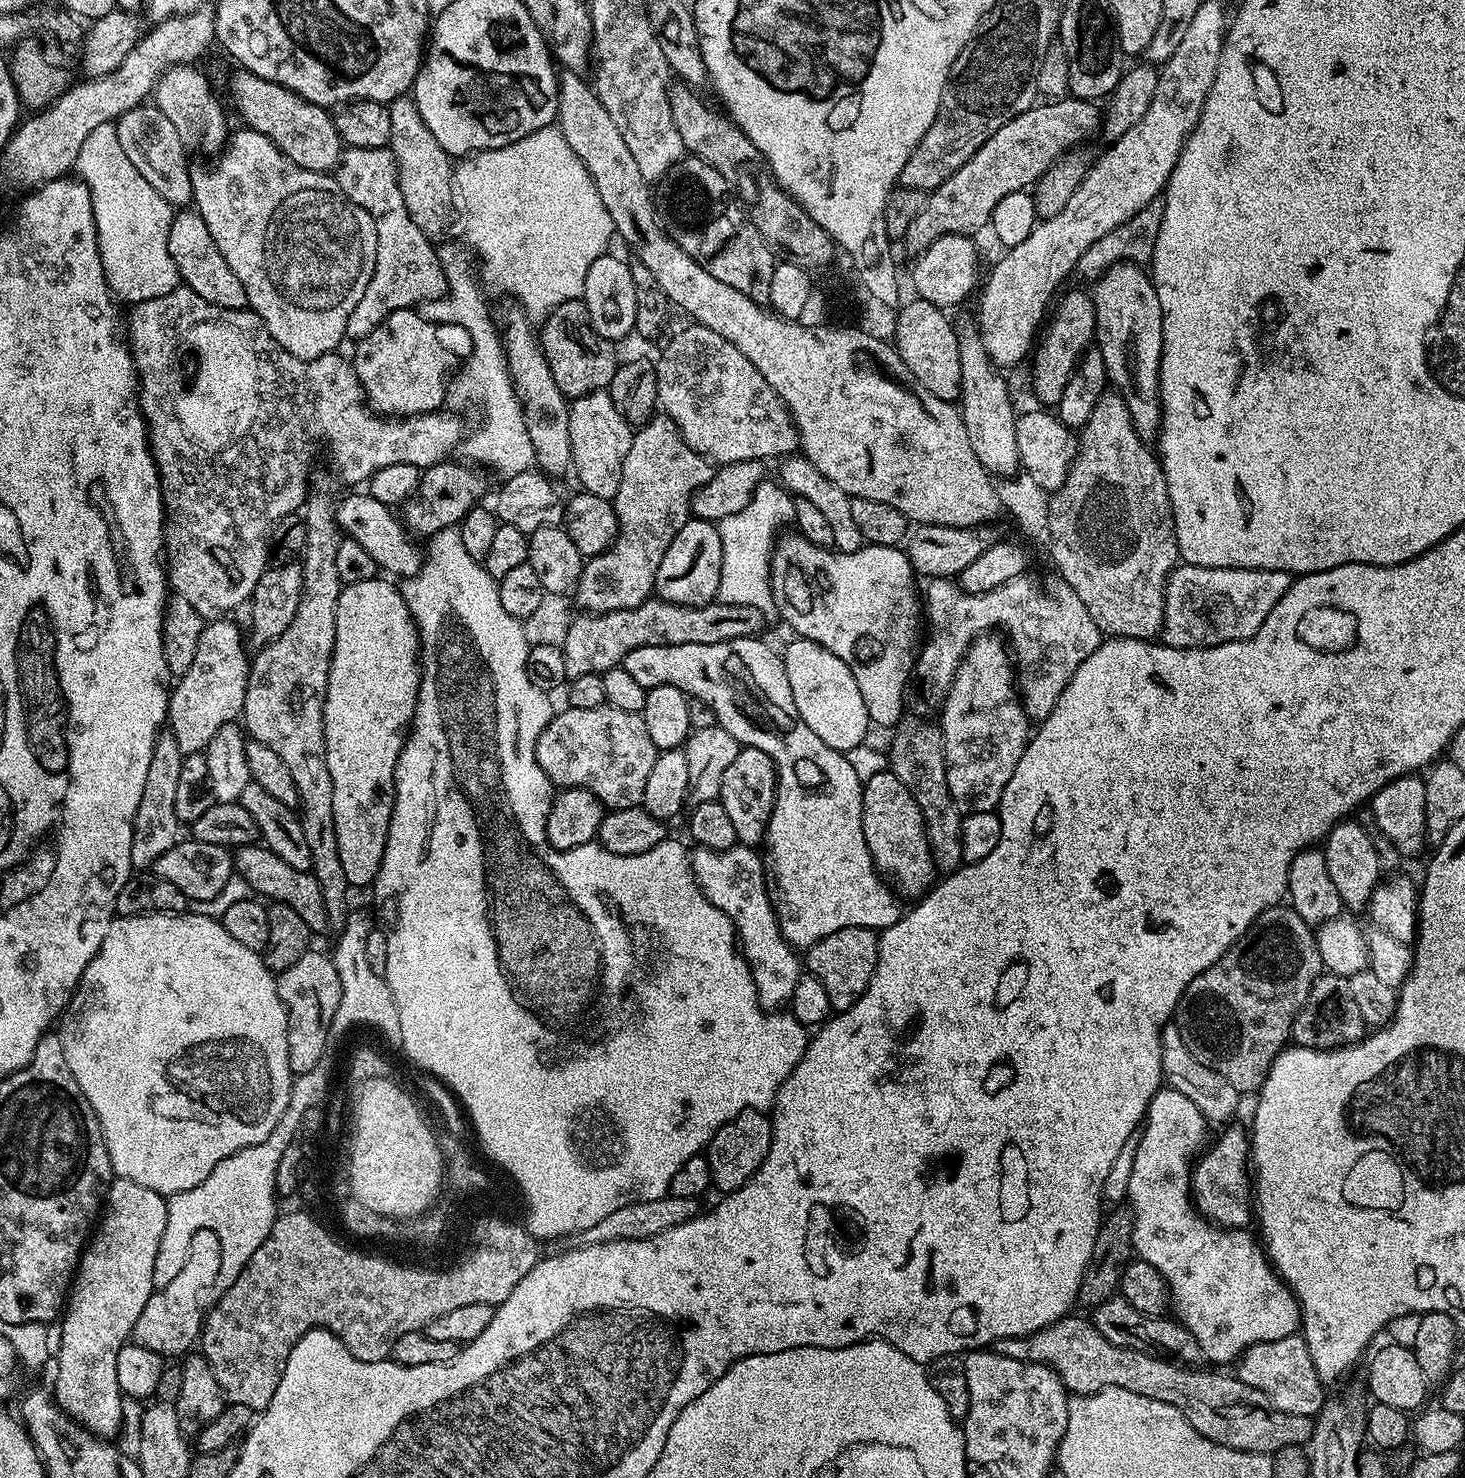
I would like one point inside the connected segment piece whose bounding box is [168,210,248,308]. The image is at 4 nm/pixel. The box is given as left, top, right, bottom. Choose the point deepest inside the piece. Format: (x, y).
(202, 269)

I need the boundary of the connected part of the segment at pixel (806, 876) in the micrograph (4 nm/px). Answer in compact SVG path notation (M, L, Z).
M751 636L734 638L730 642L714 642L713 644L638 646L638 650L630 650L630 654L626 654L622 667L646 689L669 684L670 686L678 686L678 690L682 690L693 700L706 702L706 706L710 706L710 710L714 710L716 723L730 734L734 734L734 738L741 746L757 748L772 756L772 760L776 764L776 797L774 798L774 806L770 814L766 837L766 845L768 844L766 872L770 877L772 909L776 912L776 921L782 932L782 938L787 944L791 944L797 950L807 950L822 938L826 938L826 934L834 934L834 930L842 930L843 928L883 930L894 926L894 922L900 920L902 907L900 908L899 902L901 903L901 901L898 899L897 893L887 883L884 885L880 881L883 880L881 873L876 871L876 864L873 863L870 850L866 846L866 834L862 830L862 794L864 793L864 785L861 778L854 772L853 767L850 766L845 753L826 746L826 742L822 742L822 738L818 738L818 734L814 734L814 730L810 730L810 726L806 726L806 722L802 722L802 718L798 714L798 706L794 706L794 694L790 694L790 678L786 678L784 662L779 651L775 652L770 645L763 644L760 638L753 638Z

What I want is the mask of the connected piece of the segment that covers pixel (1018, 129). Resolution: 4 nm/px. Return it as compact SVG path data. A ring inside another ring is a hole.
M1056 98L1051 102L1040 102L1035 106L1026 109L1022 114L1010 118L998 130L994 130L992 137L973 154L942 186L938 186L933 192L928 193L926 206L914 218L912 225L907 228L903 242L910 254L919 254L932 243L944 235L960 233L964 236L975 237L975 232L980 232L989 227L992 223L994 206L1006 198L1006 194L1025 191L1029 186L1035 185L1051 164L1056 163L1065 152L1080 146L1087 136L1092 136L1101 131L1102 108L1099 103L1090 100L1077 100L1075 98Z

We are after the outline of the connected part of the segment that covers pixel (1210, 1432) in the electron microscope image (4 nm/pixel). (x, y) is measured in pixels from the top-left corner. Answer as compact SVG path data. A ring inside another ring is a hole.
M1076 1315L1063 1316L1028 1336L997 1340L994 1351L1022 1362L1048 1364L1063 1378L1069 1393L1078 1396L1089 1396L1107 1388L1121 1388L1166 1402L1181 1412L1198 1434L1234 1450L1274 1454L1283 1448L1307 1445L1312 1436L1313 1417L1278 1410L1278 1406L1274 1406L1262 1390L1246 1386L1239 1376L1223 1376L1220 1370L1196 1372L1200 1370L1181 1366L1162 1356L1114 1346L1114 1342L1106 1342L1106 1338L1102 1338L1102 1334L1098 1334L1096 1327L1085 1317L1083 1320Z

